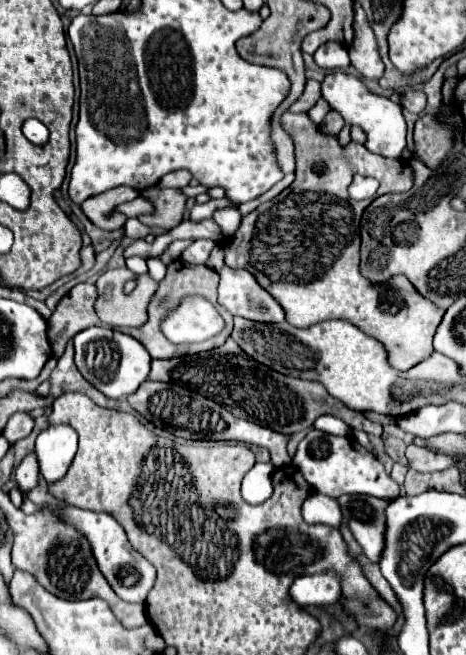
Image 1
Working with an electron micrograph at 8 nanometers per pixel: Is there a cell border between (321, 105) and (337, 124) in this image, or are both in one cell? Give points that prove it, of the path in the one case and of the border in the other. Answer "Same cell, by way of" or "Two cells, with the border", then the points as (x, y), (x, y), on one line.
Two cells, with the border (320, 125), (321, 122), (323, 122), (323, 120), (325, 119), (325, 116), (327, 116), (327, 114), (331, 111), (331, 109)

